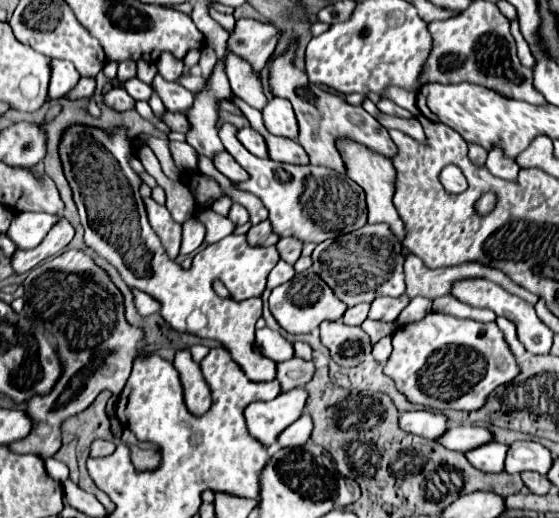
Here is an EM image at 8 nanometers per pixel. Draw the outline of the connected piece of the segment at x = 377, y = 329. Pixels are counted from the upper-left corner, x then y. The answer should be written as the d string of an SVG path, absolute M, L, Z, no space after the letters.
M365 320L363 324L361 324L361 328L369 334L369 338L371 338L371 342L375 344L377 340L381 340L383 336L389 336L389 334L393 334L395 330L397 330L397 322L393 322L393 324L383 324L383 322L377 322L377 320Z

